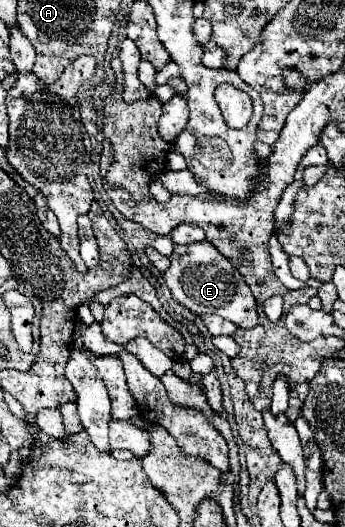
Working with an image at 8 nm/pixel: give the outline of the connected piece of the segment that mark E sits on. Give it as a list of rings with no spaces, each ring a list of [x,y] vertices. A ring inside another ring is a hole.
[[[198,241],[190,245],[176,245],[172,251],[172,263],[170,269],[164,273],[166,285],[172,291],[172,297],[190,309],[192,313],[204,315],[214,313],[220,315],[238,327],[256,327],[258,323],[258,303],[252,295],[250,287],[246,287],[246,281],[242,279],[240,271],[222,257],[216,247],[210,241]]]

